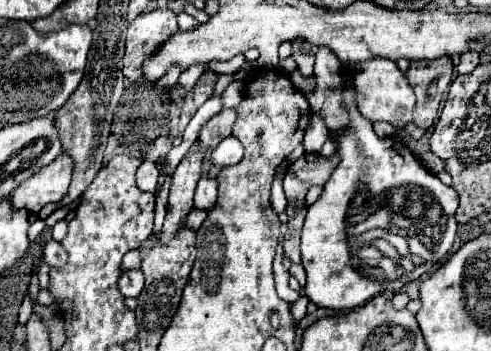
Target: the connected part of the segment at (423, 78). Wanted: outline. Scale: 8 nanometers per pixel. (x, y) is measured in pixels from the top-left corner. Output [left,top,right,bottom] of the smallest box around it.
[406,56,452,128]

